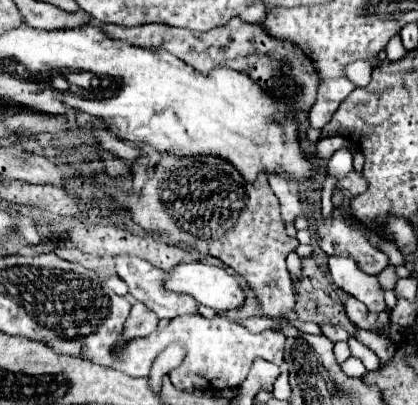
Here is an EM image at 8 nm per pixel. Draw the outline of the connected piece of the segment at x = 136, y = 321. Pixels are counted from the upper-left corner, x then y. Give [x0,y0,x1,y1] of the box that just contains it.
[122,301,158,341]

